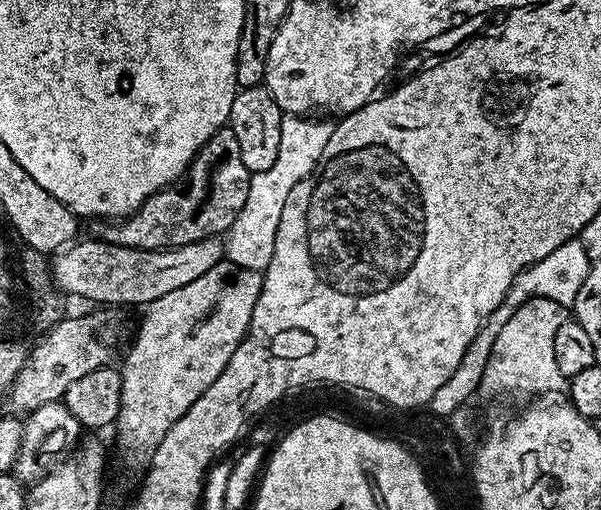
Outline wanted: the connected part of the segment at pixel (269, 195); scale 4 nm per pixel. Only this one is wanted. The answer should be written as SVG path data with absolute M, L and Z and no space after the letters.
M285 115L282 122L282 142L278 142L278 159L274 161L274 166L270 166L270 170L252 173L246 206L242 206L242 214L238 214L226 233L224 255L227 263L255 272L263 272L267 268L274 254L274 238L278 234L282 206L286 206L290 190L294 190L298 182L308 180L315 173L322 158L322 150L326 150L326 142L330 142L333 125L324 120L327 119Z

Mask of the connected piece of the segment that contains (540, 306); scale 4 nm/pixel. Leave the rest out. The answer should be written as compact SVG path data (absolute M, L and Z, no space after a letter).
M527 300L510 314L510 320L498 330L486 374L480 383L480 392L500 396L503 392L521 392L527 398L544 398L565 391L566 378L554 362L554 338L562 322L570 318L569 309L553 300Z

